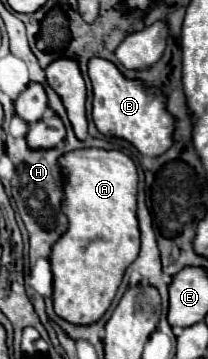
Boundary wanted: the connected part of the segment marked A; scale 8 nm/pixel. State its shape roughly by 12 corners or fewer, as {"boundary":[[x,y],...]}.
{"boundary":[[61,157],[53,309],[91,325],[139,253],[137,165]]}

